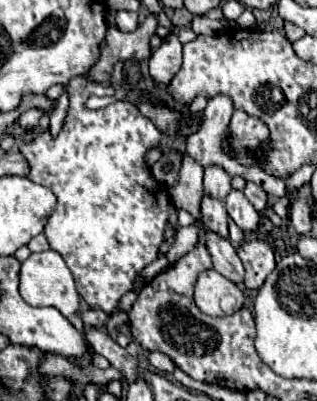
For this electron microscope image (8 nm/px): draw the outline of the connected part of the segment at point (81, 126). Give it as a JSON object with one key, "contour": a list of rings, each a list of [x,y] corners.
{"contour":[[[83,77],[71,79],[67,85],[71,105],[67,109],[67,117],[59,135],[53,137],[49,131],[41,131],[33,137],[31,143],[21,145],[19,153],[29,163],[27,179],[49,187],[57,197],[57,205],[47,217],[47,225],[43,231],[49,247],[61,253],[61,257],[65,259],[77,283],[77,291],[85,299],[85,303],[91,309],[101,309],[111,315],[117,311],[121,297],[133,289],[135,279],[143,271],[143,267],[157,259],[159,247],[165,241],[167,223],[173,225],[173,229],[179,229],[179,223],[177,209],[169,199],[167,189],[163,189],[161,183],[155,181],[151,167],[145,161],[147,151],[159,147],[161,133],[129,101],[115,101],[109,107],[97,111],[87,109],[85,101],[91,95],[99,95],[99,89],[103,89],[99,83],[89,83]]]}

